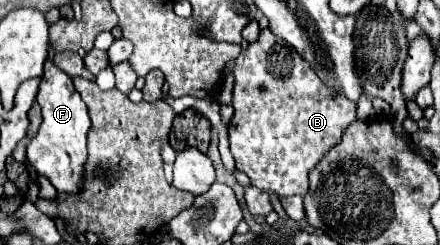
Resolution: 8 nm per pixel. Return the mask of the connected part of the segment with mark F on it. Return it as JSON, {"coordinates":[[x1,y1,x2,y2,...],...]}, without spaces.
{"coordinates":[[50,59,44,65,46,73,40,79,36,103,42,107,42,125,28,143,26,157,38,171,50,179,60,193,76,193,82,187,82,165,86,161,86,133,90,129,88,107,72,85,72,77,62,73]]}

